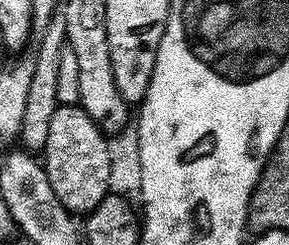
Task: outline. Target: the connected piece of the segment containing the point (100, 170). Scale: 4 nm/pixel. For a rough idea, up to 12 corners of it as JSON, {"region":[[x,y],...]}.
{"region":[[60,104],[41,163],[72,214],[109,195],[111,148],[79,104]]}

